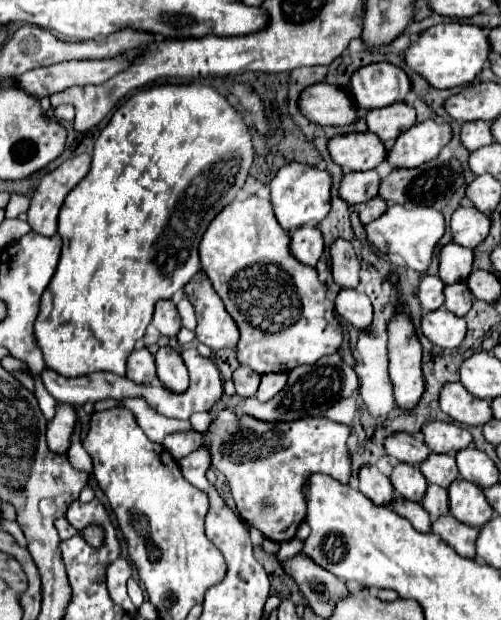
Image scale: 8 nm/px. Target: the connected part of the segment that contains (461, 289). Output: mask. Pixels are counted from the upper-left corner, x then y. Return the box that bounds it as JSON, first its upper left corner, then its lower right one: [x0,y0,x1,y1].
[445,282,473,316]

